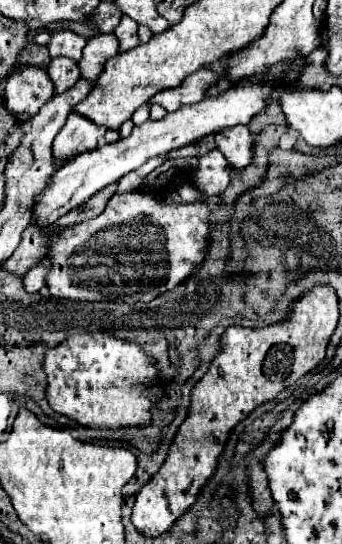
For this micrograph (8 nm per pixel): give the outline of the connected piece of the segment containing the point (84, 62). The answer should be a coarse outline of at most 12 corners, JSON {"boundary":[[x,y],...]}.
{"boundary":[[114,34],[90,38],[78,62],[80,78],[96,80],[118,54]]}

